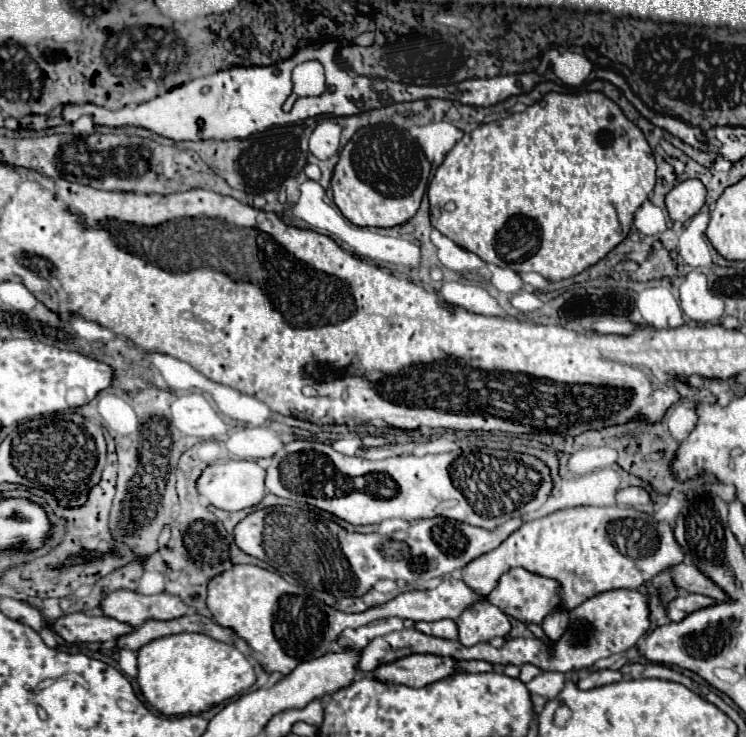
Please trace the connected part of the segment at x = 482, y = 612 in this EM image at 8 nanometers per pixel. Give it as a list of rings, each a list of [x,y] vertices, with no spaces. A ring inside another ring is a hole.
[[[476,602],[460,614],[456,624],[460,632],[460,642],[464,646],[488,642],[496,636],[506,636],[510,632],[508,616],[490,602]]]

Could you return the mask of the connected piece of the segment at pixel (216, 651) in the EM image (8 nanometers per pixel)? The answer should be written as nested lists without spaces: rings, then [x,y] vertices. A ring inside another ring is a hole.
[[[172,634],[156,638],[138,650],[138,686],[144,698],[166,716],[200,714],[222,704],[256,682],[254,668],[234,644],[218,642],[206,634]]]

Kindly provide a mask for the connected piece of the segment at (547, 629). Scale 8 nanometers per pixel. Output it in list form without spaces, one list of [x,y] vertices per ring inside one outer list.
[[[563,608],[548,615],[541,627],[550,640],[557,642],[569,625],[569,612]]]

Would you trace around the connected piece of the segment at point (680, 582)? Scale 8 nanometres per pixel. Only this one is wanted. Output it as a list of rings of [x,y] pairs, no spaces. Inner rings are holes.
[[[678,564],[678,566],[672,566],[668,570],[672,574],[672,580],[676,584],[678,590],[682,592],[696,592],[696,594],[704,594],[704,596],[710,596],[718,602],[726,602],[726,594],[710,580],[706,578],[696,566],[688,566],[688,564]]]

